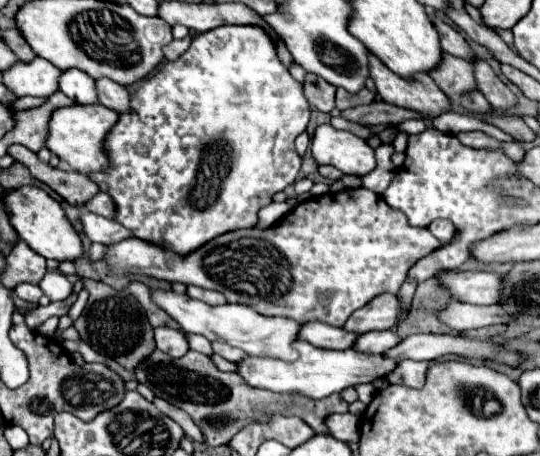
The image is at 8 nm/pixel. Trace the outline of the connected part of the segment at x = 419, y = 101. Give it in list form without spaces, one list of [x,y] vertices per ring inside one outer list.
[[[370,55],[368,61],[376,91],[386,103],[414,109],[430,121],[450,109],[450,99],[438,89],[428,73],[418,73],[414,75],[414,81],[406,81],[404,77],[398,77],[394,71],[390,71],[376,55]]]

